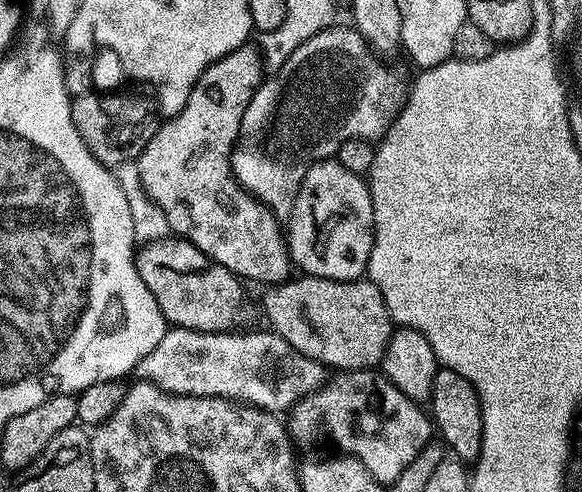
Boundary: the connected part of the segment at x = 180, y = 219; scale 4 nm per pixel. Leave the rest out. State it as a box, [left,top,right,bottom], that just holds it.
[136,44,291,284]

